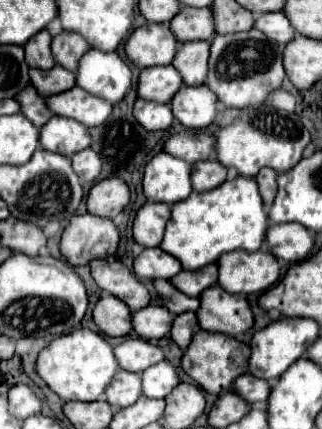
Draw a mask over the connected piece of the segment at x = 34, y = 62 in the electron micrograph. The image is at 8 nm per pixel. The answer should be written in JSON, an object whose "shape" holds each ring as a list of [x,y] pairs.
{"shape":[[[49,30],[35,34],[25,44],[25,56],[27,56],[27,64],[31,68],[51,70],[55,66],[55,58],[51,54],[51,34],[49,34]]]}

